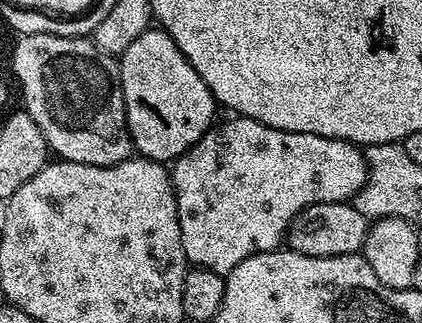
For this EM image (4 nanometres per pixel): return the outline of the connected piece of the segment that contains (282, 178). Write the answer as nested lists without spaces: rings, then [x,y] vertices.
[[[249,116],[232,119],[236,120],[228,120],[225,124],[217,123],[209,128],[207,134],[194,147],[189,148],[184,155],[176,157],[170,168],[172,189],[176,195],[176,205],[178,206],[178,226],[182,230],[182,250],[188,257],[188,263],[197,269],[221,274],[232,272],[234,266],[238,266],[238,262],[242,262],[254,254],[277,251],[285,243],[292,221],[299,216],[303,208],[309,208],[315,204],[325,204],[326,202],[343,204],[351,201],[356,192],[362,190],[362,186],[368,177],[368,164],[364,161],[363,151],[357,145],[351,144],[349,140],[335,140],[309,132],[283,132],[277,128],[266,126],[257,120],[251,120]]]

